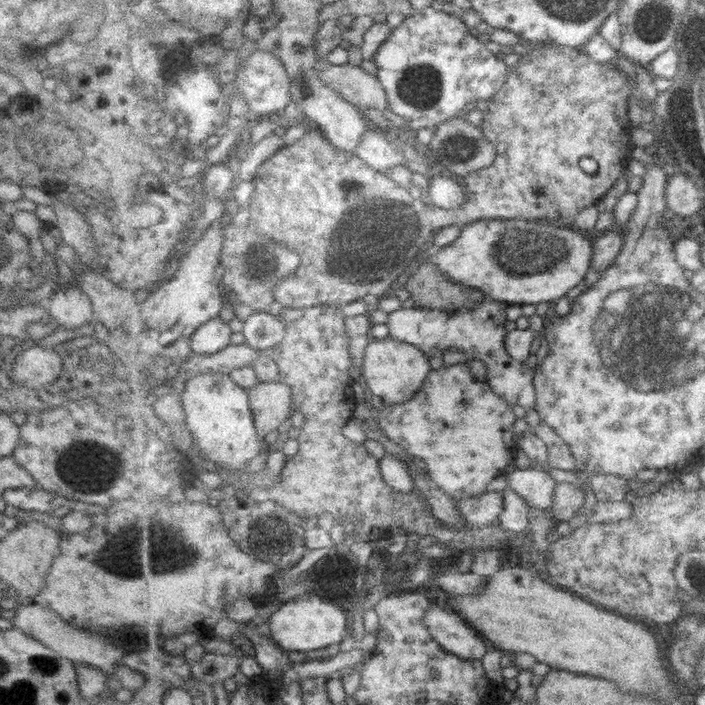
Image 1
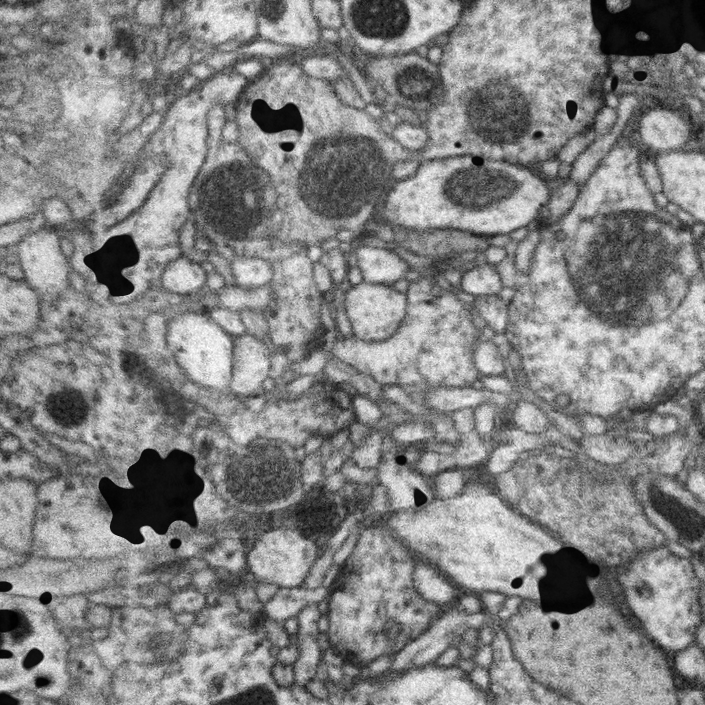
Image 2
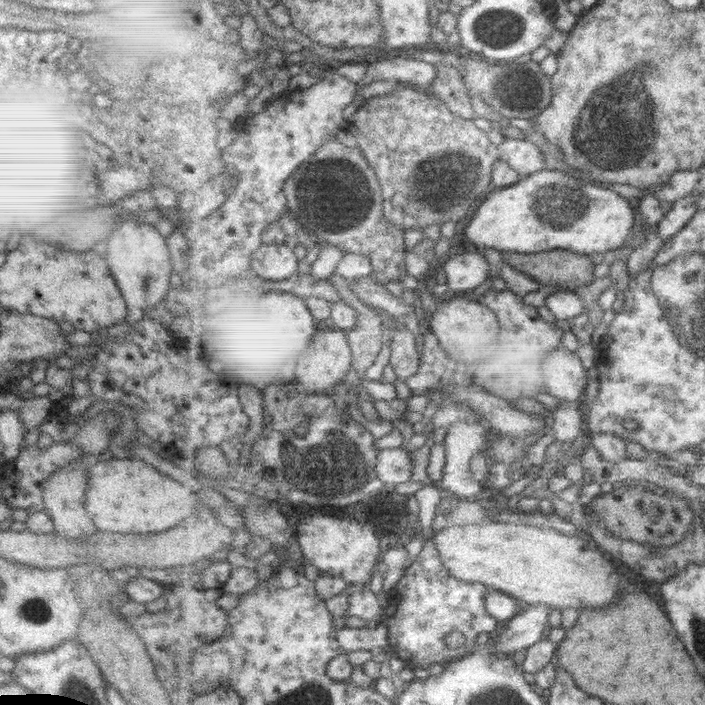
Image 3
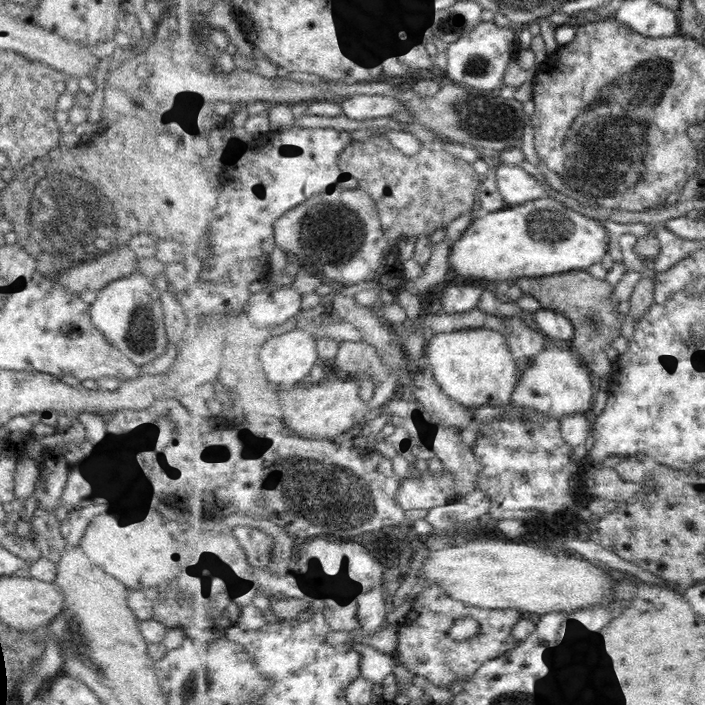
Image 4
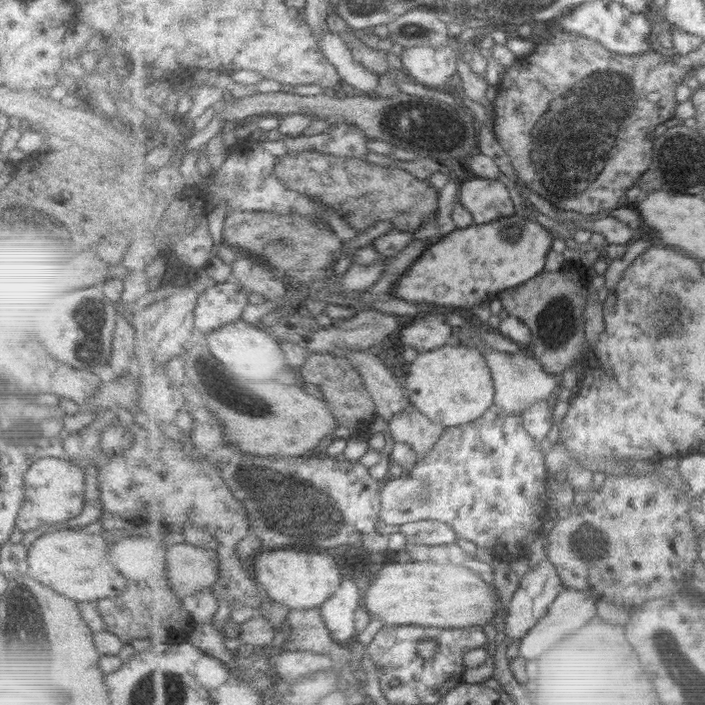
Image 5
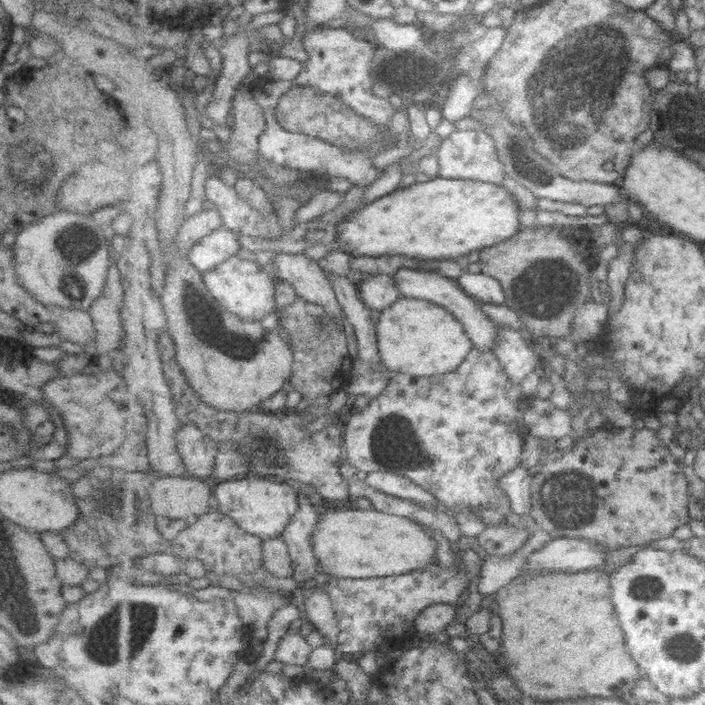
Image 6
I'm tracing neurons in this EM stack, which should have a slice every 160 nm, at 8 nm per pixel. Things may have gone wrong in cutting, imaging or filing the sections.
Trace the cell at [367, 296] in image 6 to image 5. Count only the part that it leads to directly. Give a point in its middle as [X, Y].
[430, 333]

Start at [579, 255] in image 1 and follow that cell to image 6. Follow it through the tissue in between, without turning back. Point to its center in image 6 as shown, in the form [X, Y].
[443, 218]

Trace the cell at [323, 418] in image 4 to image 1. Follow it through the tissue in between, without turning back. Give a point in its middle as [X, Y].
[271, 402]

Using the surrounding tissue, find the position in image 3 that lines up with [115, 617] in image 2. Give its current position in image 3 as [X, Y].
[169, 596]

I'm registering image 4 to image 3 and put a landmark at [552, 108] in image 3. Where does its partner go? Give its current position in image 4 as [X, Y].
[537, 140]

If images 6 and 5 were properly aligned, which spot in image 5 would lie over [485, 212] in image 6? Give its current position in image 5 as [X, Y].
[510, 253]

